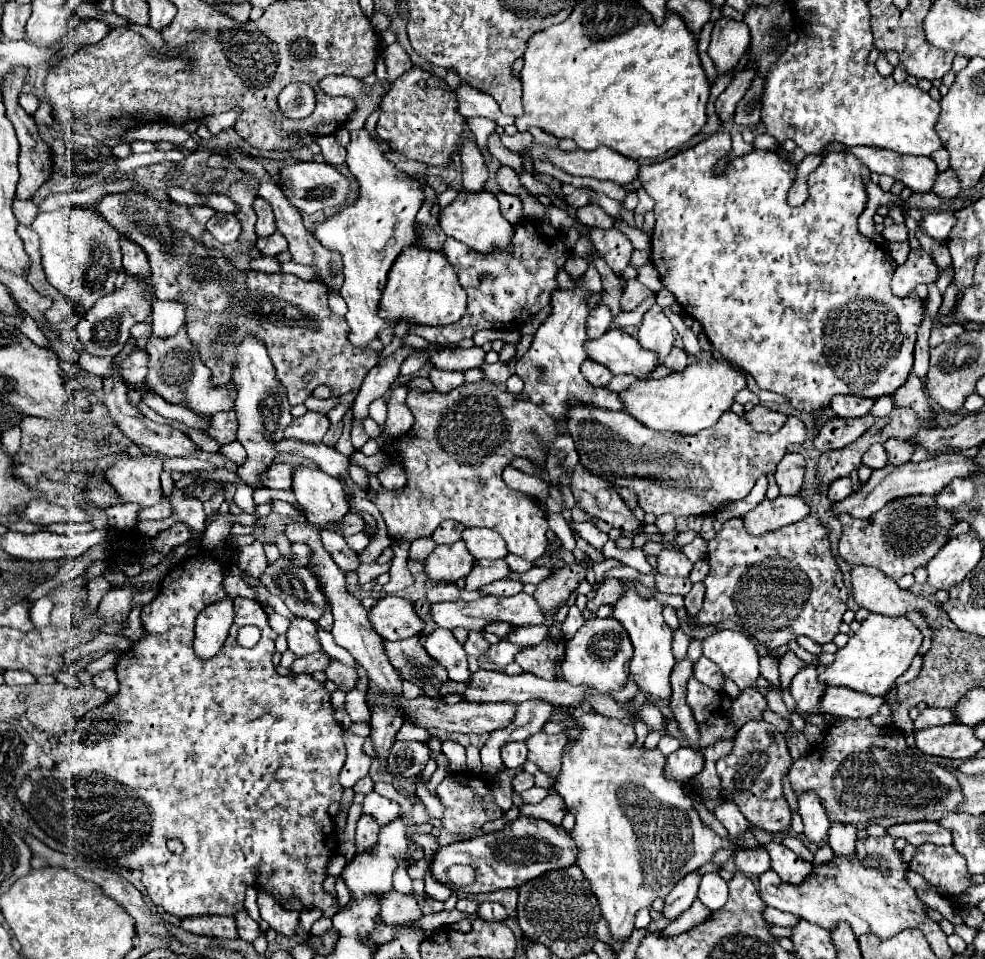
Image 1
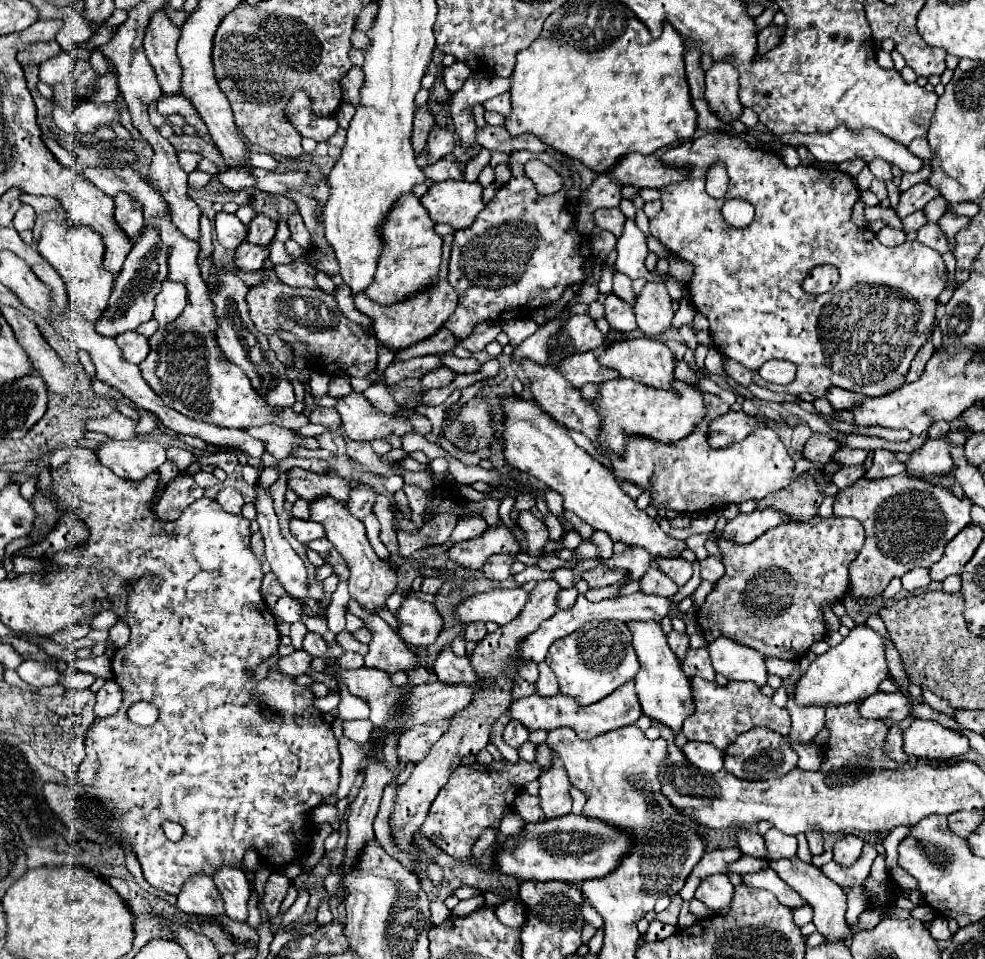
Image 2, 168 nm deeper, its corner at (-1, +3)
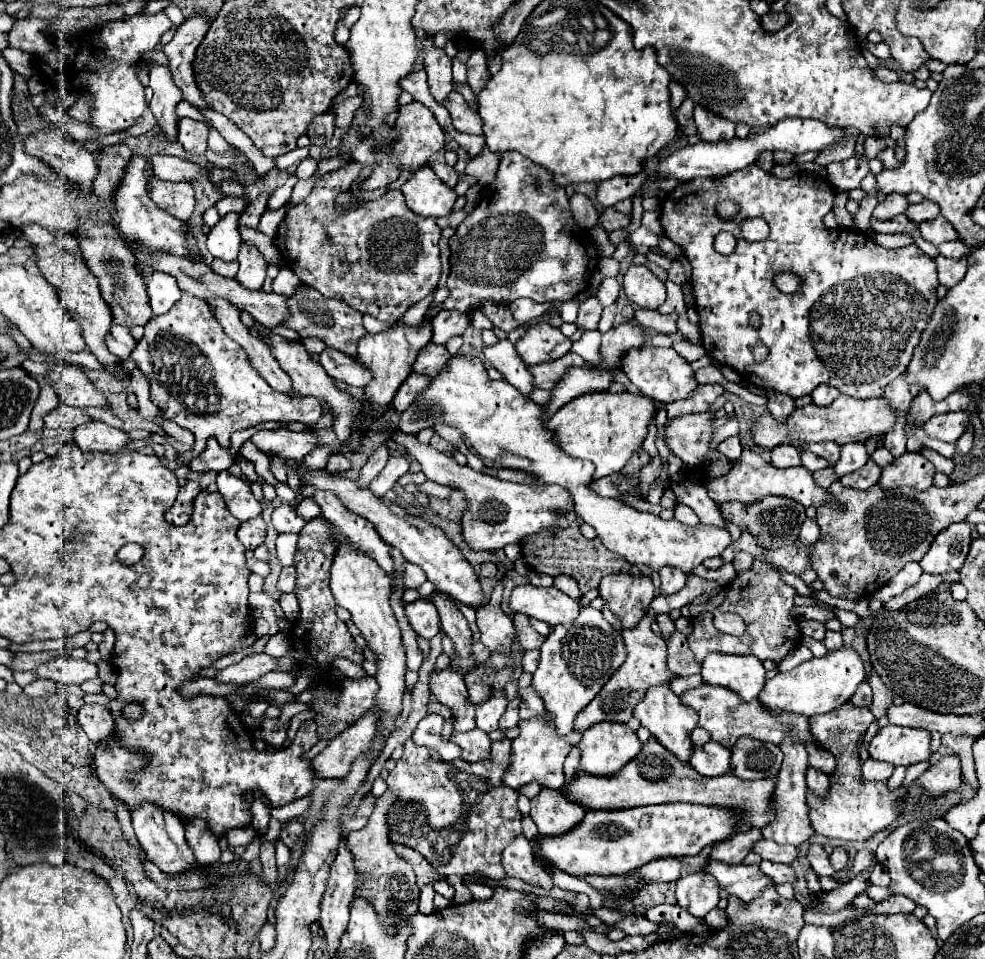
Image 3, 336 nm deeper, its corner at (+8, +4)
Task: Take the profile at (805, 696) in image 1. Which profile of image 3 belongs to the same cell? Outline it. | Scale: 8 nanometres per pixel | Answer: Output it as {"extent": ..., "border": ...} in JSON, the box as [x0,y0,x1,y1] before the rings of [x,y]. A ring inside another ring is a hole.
{"extent":[761,738,815,846],"border":[[[785,738],[781,744],[781,752],[785,754],[781,770],[777,774],[777,786],[771,794],[771,804],[787,804],[787,808],[779,808],[775,814],[775,820],[761,828],[763,838],[771,838],[779,844],[793,844],[799,846],[807,842],[815,830],[811,830],[809,822],[809,806],[807,806],[807,786],[805,786],[805,772],[807,772],[807,750],[803,742],[795,742],[791,738]]]}

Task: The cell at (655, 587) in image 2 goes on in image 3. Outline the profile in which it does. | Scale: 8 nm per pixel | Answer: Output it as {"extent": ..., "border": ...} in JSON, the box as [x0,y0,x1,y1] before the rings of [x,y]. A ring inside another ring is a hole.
{"extent":[599,574,655,630],"border":[[[611,574],[601,578],[599,596],[621,620],[623,628],[631,630],[641,622],[647,606],[655,598],[655,586],[647,576],[633,578],[629,574]]]}

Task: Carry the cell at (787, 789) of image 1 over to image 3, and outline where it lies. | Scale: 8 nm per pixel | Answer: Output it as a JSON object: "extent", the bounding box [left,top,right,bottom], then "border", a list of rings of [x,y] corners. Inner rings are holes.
{"extent":[709,828,763,864],"border":[[[749,828],[745,832],[737,832],[729,840],[715,844],[709,858],[727,862],[727,864],[741,864],[745,860],[745,856],[751,852],[751,846],[755,846],[755,842],[759,842],[759,840],[763,840],[759,828]]]}

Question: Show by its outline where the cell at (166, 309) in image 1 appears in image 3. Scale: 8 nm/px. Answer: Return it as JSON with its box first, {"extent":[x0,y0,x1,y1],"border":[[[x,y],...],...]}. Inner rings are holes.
{"extent":[149,272,181,314],"border":[[[153,272],[149,278],[149,296],[153,312],[165,314],[181,298],[181,290],[173,276],[163,272]]]}

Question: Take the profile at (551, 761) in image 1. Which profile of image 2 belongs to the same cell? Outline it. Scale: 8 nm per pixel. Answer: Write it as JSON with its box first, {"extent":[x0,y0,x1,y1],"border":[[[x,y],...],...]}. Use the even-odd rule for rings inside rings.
{"extent":[540,755,572,817],"border":[[[552,755],[552,767],[548,771],[540,773],[540,807],[546,817],[560,817],[568,815],[572,809],[572,797],[570,789],[572,783],[568,779],[568,773],[564,771],[564,763]]]}

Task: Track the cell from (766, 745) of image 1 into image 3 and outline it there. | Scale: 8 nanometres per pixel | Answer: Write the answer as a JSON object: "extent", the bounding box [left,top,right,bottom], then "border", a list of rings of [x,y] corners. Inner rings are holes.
{"extent":[731,736,783,780],"border":[[[743,736],[735,744],[735,752],[731,756],[731,768],[733,774],[739,778],[759,780],[759,778],[775,776],[779,772],[781,760],[783,760],[783,752],[779,750],[779,746]]]}

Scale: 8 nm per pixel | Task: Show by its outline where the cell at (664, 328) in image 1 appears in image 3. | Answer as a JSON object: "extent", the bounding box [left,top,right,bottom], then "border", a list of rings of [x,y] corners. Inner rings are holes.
{"extent":[623,264,665,310],"border":[[[645,264],[629,266],[623,276],[623,290],[639,308],[657,310],[665,302],[665,284]]]}

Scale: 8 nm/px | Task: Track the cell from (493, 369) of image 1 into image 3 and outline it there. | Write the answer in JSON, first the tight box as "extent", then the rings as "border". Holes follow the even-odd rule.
{"extent":[413,342,449,376],"border":[[[429,342],[423,350],[419,350],[419,356],[417,356],[415,364],[413,364],[413,372],[425,374],[425,376],[439,374],[439,370],[443,368],[443,364],[445,364],[447,360],[449,360],[447,348]]]}

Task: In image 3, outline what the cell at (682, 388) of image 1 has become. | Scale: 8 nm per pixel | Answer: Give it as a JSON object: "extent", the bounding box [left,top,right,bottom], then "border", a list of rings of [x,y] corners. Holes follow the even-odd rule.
{"extent":[549,392,657,480],"border":[[[593,392],[579,396],[557,410],[557,414],[549,420],[549,430],[565,454],[575,460],[593,462],[593,480],[599,480],[603,476],[619,472],[627,464],[627,460],[645,440],[649,422],[655,412],[657,404],[647,396],[633,396],[631,392]]]}

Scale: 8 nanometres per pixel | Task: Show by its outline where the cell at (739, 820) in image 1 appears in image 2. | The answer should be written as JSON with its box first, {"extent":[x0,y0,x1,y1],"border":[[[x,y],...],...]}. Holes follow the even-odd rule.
{"extent":[736,829,766,857],"border":[[[740,829],[736,833],[736,841],[738,841],[738,849],[744,855],[750,857],[764,857],[766,849],[764,849],[764,839],[762,835],[758,835],[754,829]]]}

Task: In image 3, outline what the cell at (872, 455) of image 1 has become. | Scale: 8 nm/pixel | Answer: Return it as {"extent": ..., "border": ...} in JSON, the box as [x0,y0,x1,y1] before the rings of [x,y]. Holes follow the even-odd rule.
{"extent":[801,450,829,472],"border":[[[801,450],[801,466],[807,468],[809,472],[815,472],[815,470],[827,468],[829,462],[823,460],[823,458],[819,458],[819,456],[815,456],[815,454],[809,452],[809,450]]]}

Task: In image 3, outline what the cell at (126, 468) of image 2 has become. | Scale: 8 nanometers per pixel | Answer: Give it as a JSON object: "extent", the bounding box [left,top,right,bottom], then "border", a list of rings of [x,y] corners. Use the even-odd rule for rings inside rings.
{"extent":[73,420,131,452],"border":[[[91,420],[87,426],[77,426],[73,432],[75,444],[83,452],[117,452],[131,440],[127,432],[111,428],[101,420]]]}

